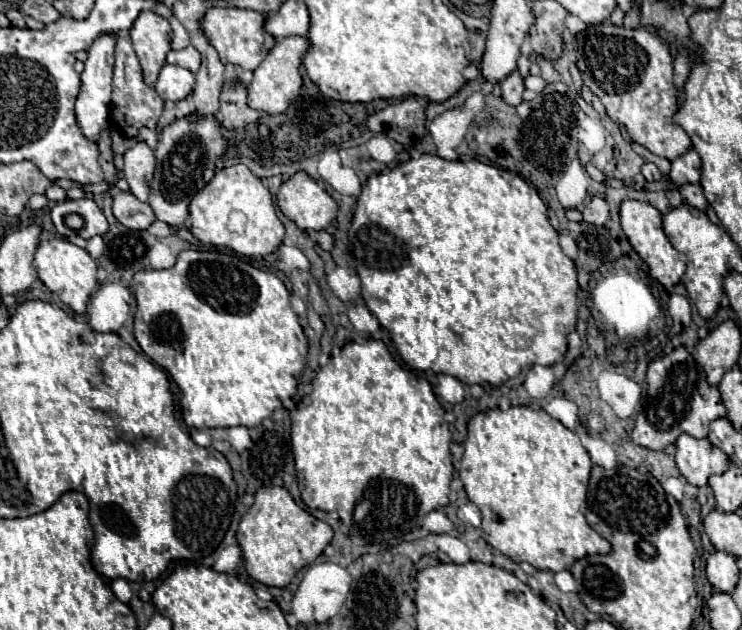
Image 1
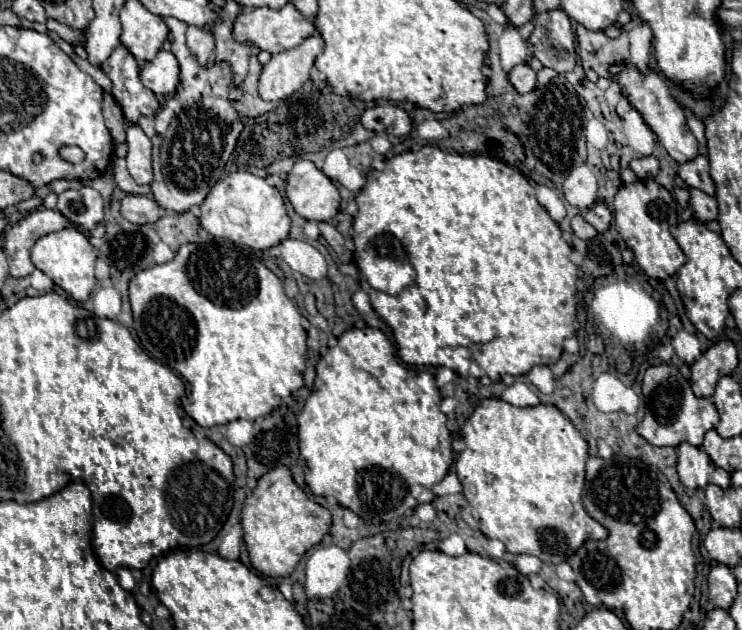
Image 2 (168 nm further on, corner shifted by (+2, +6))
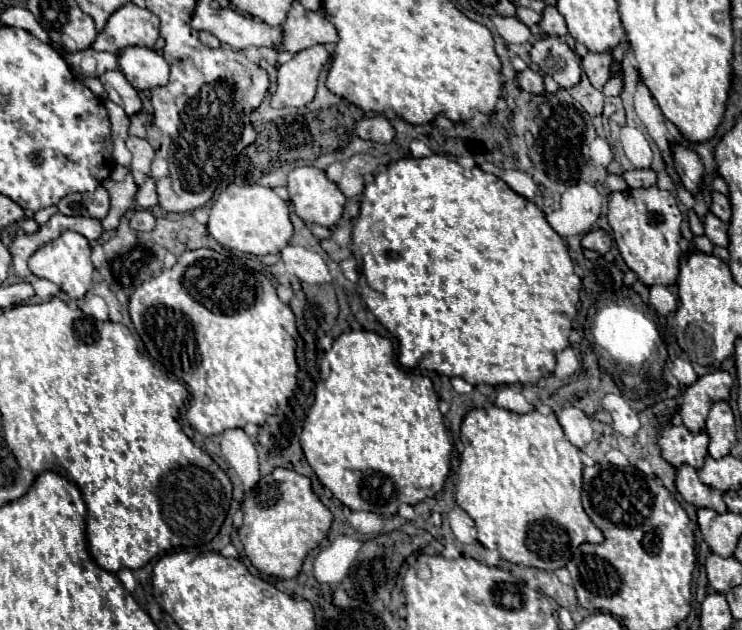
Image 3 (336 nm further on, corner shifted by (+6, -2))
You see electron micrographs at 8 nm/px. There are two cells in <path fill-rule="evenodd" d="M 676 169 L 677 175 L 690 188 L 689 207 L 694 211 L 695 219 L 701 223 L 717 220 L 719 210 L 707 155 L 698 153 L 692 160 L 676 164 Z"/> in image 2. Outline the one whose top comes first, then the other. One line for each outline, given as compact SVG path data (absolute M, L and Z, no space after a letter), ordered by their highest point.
M698 153L692 160L676 164L677 175L688 188L698 188L715 197L715 185L710 176L710 165L707 155Z
M698 188L689 190L689 207L694 211L695 219L701 223L708 223L710 220L718 219L719 210L715 197Z

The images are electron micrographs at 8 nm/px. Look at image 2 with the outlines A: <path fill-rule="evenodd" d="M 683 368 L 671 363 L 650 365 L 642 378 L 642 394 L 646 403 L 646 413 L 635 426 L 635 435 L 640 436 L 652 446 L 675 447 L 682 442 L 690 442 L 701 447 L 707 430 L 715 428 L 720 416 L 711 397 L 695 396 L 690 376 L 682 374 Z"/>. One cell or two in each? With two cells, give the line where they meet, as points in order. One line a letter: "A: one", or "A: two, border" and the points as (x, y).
A: one

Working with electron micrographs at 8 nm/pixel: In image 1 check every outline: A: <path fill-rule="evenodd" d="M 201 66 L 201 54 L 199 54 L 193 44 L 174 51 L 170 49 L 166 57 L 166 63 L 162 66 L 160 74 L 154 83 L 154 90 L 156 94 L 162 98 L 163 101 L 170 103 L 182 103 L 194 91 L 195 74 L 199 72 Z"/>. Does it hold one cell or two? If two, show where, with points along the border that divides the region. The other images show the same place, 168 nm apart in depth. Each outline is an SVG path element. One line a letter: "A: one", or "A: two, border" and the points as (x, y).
A: two, border (166, 63), (181, 65), (194, 75)

